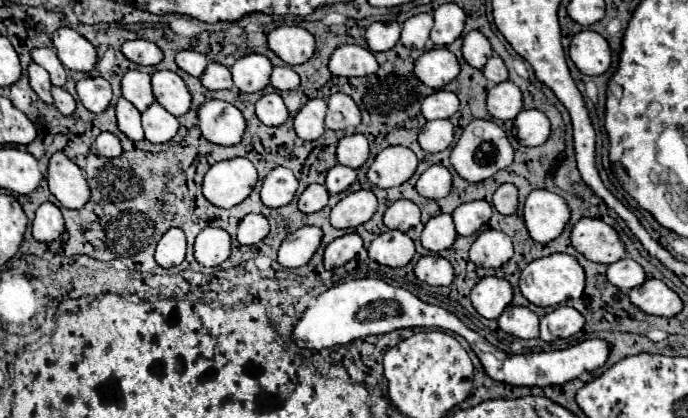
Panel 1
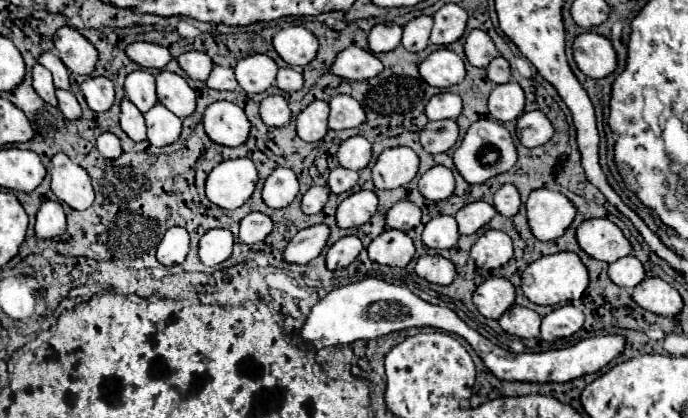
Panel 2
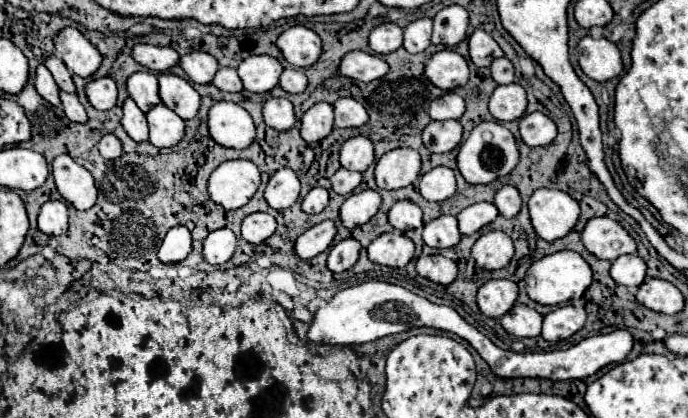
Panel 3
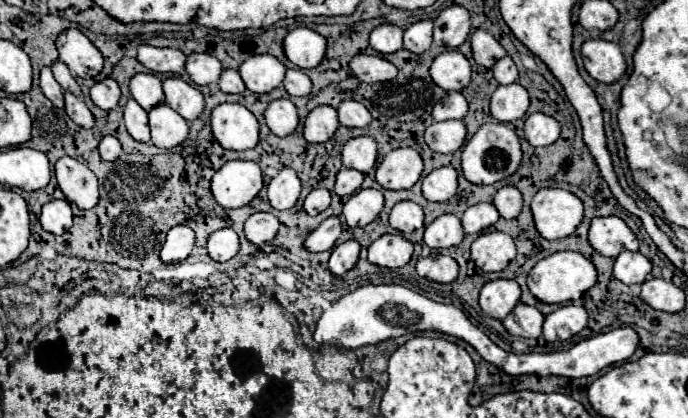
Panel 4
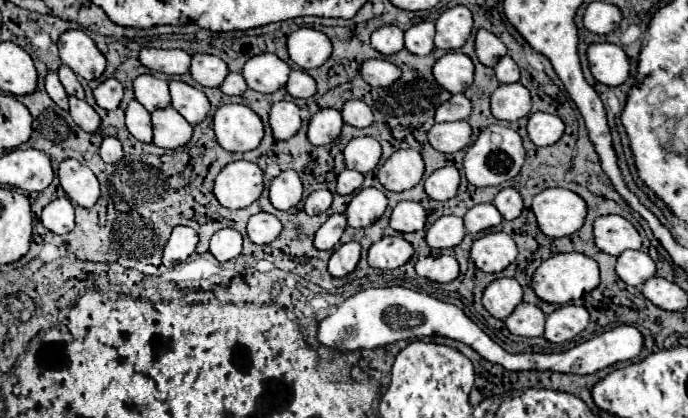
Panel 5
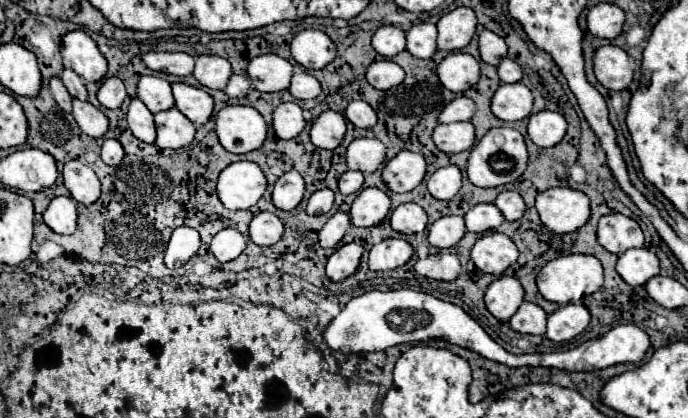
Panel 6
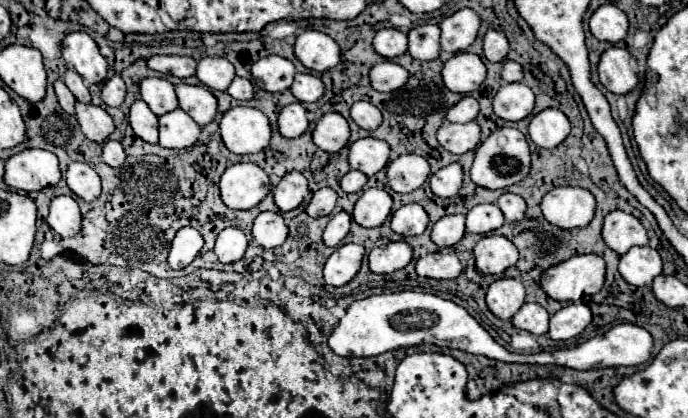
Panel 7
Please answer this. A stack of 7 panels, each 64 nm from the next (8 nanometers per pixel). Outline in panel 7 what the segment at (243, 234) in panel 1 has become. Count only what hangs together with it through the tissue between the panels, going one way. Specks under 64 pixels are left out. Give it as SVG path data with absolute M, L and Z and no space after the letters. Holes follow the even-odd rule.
M262 212L254 220L252 236L254 236L254 242L260 244L262 248L276 248L284 244L284 240L288 238L288 226L280 214Z

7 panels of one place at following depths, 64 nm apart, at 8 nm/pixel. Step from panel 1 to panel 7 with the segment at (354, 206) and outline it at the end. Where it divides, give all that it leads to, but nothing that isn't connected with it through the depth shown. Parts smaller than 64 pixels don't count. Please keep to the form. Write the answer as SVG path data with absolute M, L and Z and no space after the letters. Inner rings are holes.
M368 188L360 196L354 208L354 220L360 226L380 226L392 212L392 198L382 188Z

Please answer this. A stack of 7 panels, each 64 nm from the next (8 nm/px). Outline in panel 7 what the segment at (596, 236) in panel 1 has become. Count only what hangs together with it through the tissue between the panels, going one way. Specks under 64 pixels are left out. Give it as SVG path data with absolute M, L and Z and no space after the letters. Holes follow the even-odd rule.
M614 210L604 218L602 238L608 248L618 254L626 254L632 246L646 246L648 234L642 222L622 210Z

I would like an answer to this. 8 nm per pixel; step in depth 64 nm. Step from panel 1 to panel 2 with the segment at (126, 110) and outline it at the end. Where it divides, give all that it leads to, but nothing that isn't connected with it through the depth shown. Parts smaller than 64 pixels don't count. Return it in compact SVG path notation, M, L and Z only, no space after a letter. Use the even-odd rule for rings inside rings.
M128 98L122 100L120 126L122 126L122 130L124 130L134 142L146 140L146 124L144 124L144 116L142 116L142 112L140 112Z

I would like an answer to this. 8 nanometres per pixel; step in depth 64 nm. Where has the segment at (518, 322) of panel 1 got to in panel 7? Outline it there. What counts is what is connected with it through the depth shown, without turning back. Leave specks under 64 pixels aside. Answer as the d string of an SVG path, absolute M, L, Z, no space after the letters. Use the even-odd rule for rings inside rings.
M526 302L512 318L512 324L520 330L526 330L526 332L532 332L532 334L546 334L548 332L548 320L550 320L550 314L540 306L540 304L532 304L532 302Z

